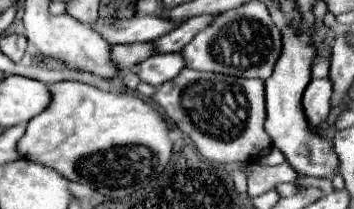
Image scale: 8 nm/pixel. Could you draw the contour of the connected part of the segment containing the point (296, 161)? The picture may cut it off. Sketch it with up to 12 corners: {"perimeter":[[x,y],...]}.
{"perimeter":[[282,27],[266,79],[266,133],[302,175],[338,173],[334,143],[306,119],[314,45]]}

